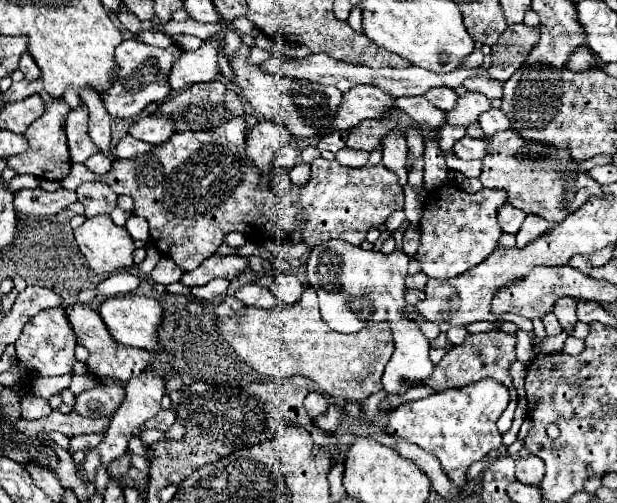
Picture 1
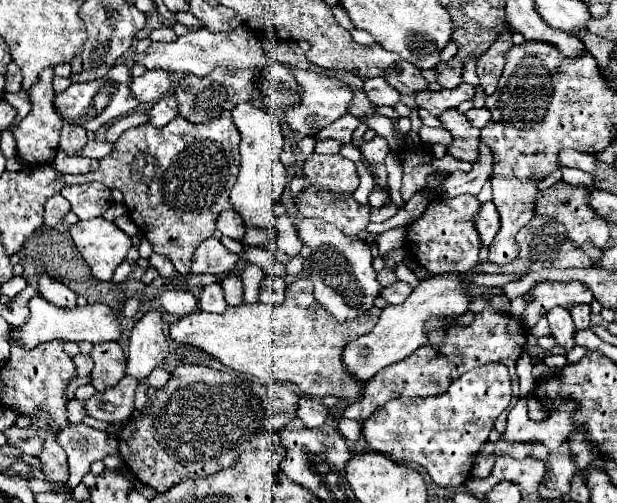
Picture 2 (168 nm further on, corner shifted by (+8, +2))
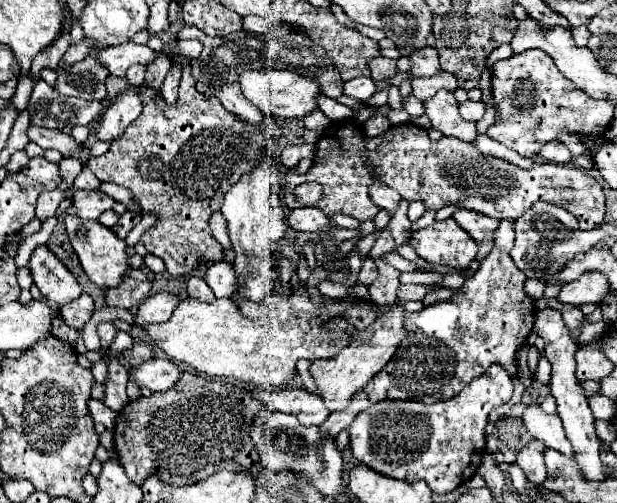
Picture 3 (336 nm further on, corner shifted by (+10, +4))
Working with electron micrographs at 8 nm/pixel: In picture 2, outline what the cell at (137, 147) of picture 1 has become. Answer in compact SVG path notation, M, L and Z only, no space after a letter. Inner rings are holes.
M86 142L84 144L84 148L78 152L78 156L86 156L86 158L96 158L96 160L100 160L100 158L104 158L106 154L110 154L110 150L112 150L114 146L110 144L110 142Z

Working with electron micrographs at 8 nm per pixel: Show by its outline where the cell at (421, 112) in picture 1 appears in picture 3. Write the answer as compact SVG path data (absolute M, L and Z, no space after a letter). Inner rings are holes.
M360 76L360 78L352 78L344 84L344 94L352 96L356 100L366 102L370 96L376 94L376 82L372 80L372 76Z

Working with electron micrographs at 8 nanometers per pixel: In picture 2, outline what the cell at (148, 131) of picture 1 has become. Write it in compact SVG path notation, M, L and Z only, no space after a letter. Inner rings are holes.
M166 94L166 96L162 96L156 104L152 104L152 108L150 108L148 112L150 112L150 116L152 116L150 124L162 128L162 126L166 126L172 118L178 116L178 100L176 100L174 94Z

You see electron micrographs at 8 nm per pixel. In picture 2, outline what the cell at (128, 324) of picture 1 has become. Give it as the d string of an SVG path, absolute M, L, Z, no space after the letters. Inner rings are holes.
M34 296L28 300L28 308L30 308L30 316L26 320L24 326L10 326L8 330L8 342L10 344L18 344L24 350L32 350L42 342L50 342L50 340L72 340L72 342L114 342L120 338L122 330L118 324L118 318L114 316L114 312L106 306L106 304L88 304L88 306L76 306L76 308L60 308L50 304L48 300L44 300L42 296Z

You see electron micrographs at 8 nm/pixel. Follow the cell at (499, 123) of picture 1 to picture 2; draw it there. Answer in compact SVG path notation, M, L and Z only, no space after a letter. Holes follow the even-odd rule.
M472 108L472 110L466 112L466 118L470 120L472 126L484 128L490 122L490 110L486 110L486 108Z

